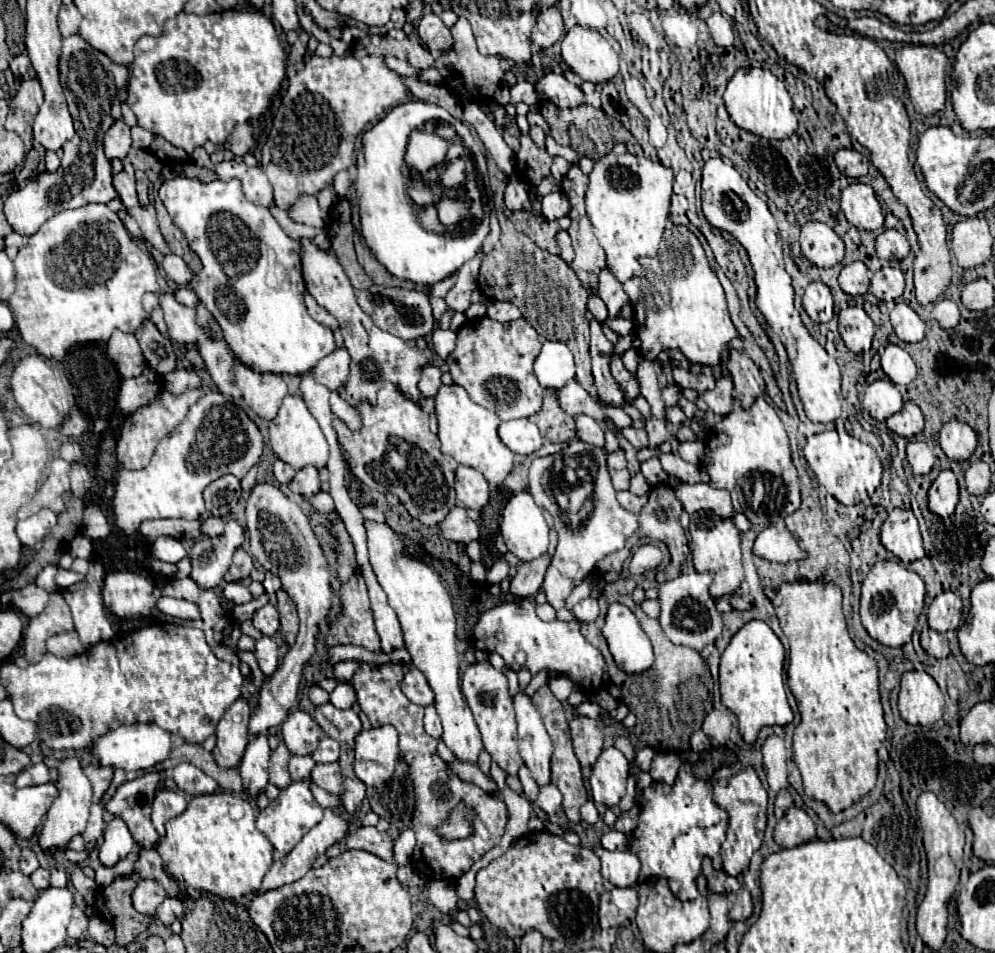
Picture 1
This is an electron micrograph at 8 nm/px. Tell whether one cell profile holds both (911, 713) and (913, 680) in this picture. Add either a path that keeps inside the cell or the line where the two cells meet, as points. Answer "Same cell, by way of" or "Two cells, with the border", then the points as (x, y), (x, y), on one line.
Same cell, by way of (915, 697)

